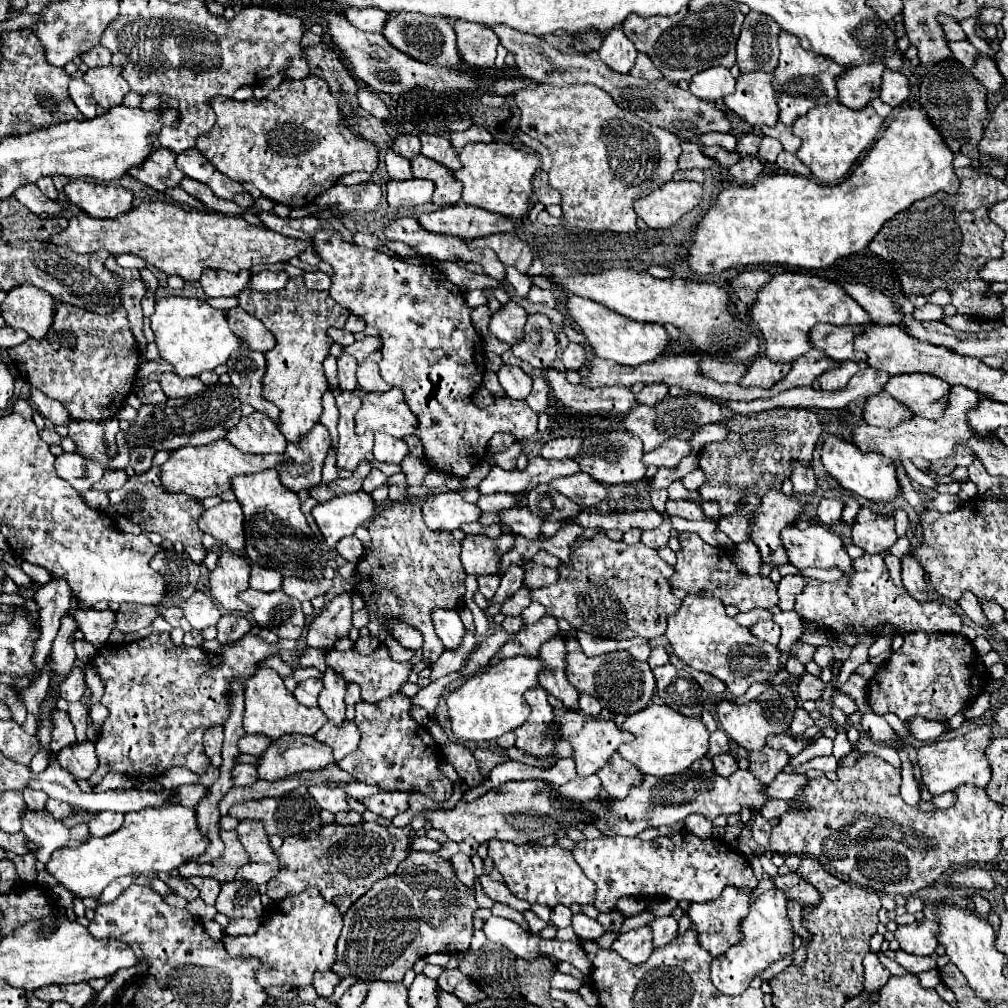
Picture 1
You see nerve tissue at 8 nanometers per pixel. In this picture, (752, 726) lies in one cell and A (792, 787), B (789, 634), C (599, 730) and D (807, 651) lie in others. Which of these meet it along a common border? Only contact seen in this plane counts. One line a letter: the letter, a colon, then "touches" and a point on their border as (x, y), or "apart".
A: apart
B: apart
C: apart
D: apart

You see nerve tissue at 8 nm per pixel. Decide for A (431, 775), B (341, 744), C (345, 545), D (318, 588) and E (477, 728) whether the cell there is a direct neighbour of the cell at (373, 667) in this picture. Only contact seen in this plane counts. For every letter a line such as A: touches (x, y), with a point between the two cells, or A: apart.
A: touches (378, 701)
B: apart
C: apart
D: apart
E: apart

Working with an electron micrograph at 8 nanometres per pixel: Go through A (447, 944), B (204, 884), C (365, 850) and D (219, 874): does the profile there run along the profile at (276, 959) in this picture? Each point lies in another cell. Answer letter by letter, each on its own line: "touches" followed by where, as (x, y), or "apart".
A: touches (336, 943)
B: apart
C: touches (320, 895)
D: apart

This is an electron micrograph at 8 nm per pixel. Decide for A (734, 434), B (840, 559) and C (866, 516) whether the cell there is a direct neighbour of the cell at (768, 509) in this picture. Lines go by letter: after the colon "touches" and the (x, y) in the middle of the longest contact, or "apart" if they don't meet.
A: touches (770, 489)
B: touches (782, 544)
C: apart

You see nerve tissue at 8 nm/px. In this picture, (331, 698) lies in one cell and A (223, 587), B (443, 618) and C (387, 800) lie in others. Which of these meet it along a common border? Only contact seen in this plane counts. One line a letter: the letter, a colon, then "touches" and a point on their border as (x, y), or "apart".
A: apart
B: apart
C: apart

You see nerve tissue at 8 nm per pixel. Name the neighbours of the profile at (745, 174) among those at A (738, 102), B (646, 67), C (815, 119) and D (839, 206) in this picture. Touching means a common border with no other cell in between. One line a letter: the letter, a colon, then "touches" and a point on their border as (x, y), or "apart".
A: apart
B: apart
C: apart
D: touches (751, 183)

